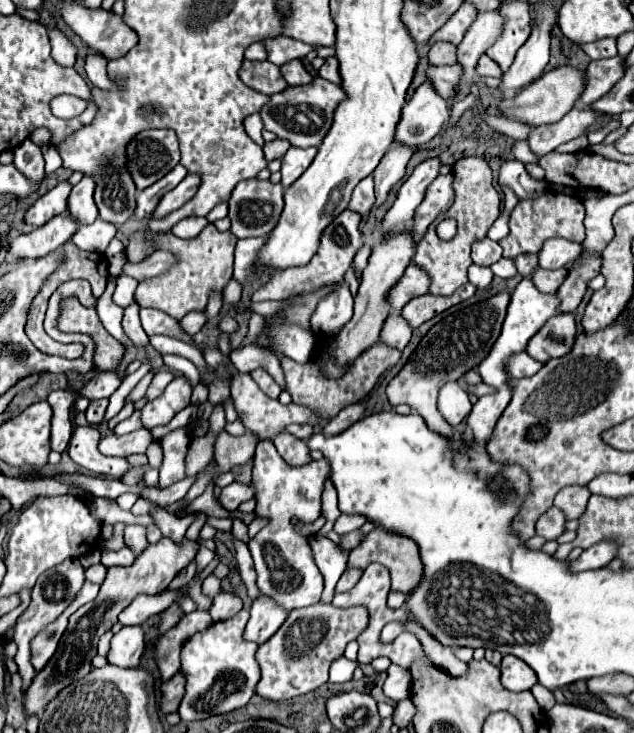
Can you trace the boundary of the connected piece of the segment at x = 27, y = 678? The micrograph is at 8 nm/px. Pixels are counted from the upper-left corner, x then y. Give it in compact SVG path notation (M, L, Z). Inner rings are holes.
M67 559L67 561L59 563L57 567L51 567L51 569L43 571L43 575L39 575L39 579L37 579L33 591L31 591L31 603L29 603L29 607L23 611L23 615L17 619L17 625L15 625L15 639L13 639L13 641L15 641L17 647L19 647L19 651L17 651L17 655L15 655L15 663L19 665L19 675L21 675L21 679L23 679L23 689L21 689L21 691L25 691L25 689L31 685L31 679L35 677L35 669L33 669L31 663L29 663L29 657L31 657L31 653L29 653L29 643L31 643L31 639L33 639L45 625L53 623L53 621L61 615L61 611L75 599L75 595L77 595L77 591L81 589L83 581L85 581L85 575L83 575L83 567L81 567L79 559Z

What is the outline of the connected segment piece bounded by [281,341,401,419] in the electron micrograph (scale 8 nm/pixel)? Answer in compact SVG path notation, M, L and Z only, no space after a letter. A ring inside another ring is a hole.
M379 341L377 345L373 345L371 349L367 349L365 353L361 353L359 359L355 359L355 363L347 369L347 373L341 379L337 379L337 381L335 379L327 379L323 375L323 371L319 369L317 359L301 365L301 363L295 363L293 359L283 357L281 359L281 367L283 367L283 373L285 373L287 391L289 391L291 399L293 399L293 403L305 405L307 409L319 413L323 419L331 419L343 407L365 399L371 393L371 389L375 387L377 379L383 375L383 371L389 369L389 367L393 367L399 361L399 357L401 357L401 353L397 349L391 349L391 347L387 347L387 345L383 345Z

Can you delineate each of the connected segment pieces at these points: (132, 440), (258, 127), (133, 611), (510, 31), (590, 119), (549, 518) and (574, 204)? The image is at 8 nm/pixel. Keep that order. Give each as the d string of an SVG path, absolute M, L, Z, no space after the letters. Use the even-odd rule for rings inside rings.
M141 428L137 431L118 436L109 435L99 441L99 451L111 457L129 457L133 453L145 453L151 445L153 437L148 429Z
M255 113L255 115L249 115L247 119L245 119L245 131L257 141L257 145L265 145L265 141L263 141L263 137L261 137L261 131L263 131L263 121L261 121L261 115L259 113Z
M187 587L179 589L179 591L165 591L163 595L137 595L119 615L119 623L123 625L141 625L143 621L147 621L149 617L161 613L163 609L167 609L169 605L173 605L173 601L179 595L185 595Z
M505 3L501 7L503 17L507 23L503 25L503 35L487 49L487 55L499 63L503 71L507 71L515 59L517 49L527 41L531 35L531 13L529 13L529 3Z
M573 107L561 121L533 129L531 137L527 139L529 147L537 157L541 157L549 151L555 151L557 145L583 135L585 129L591 127L593 123L597 123L601 117L603 115L593 109L575 109Z
M551 507L549 511L545 511L537 523L535 523L535 531L539 537L551 541L551 539L557 539L561 533L563 533L563 525L565 525L565 517L563 513L557 509L557 507Z
M545 191L543 197L539 199L517 203L509 221L511 233L499 241L499 245L503 247L503 257L515 259L517 255L523 255L523 253L539 253L543 243L551 237L561 237L575 243L583 242L585 239L584 218L585 208L581 206L581 201L559 191Z

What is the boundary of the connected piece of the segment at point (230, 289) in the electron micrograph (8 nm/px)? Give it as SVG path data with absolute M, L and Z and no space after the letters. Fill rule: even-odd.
M229 279L227 283L227 289L223 291L223 297L225 297L225 303L227 305L237 305L239 299L241 299L241 285L235 281L235 279Z

